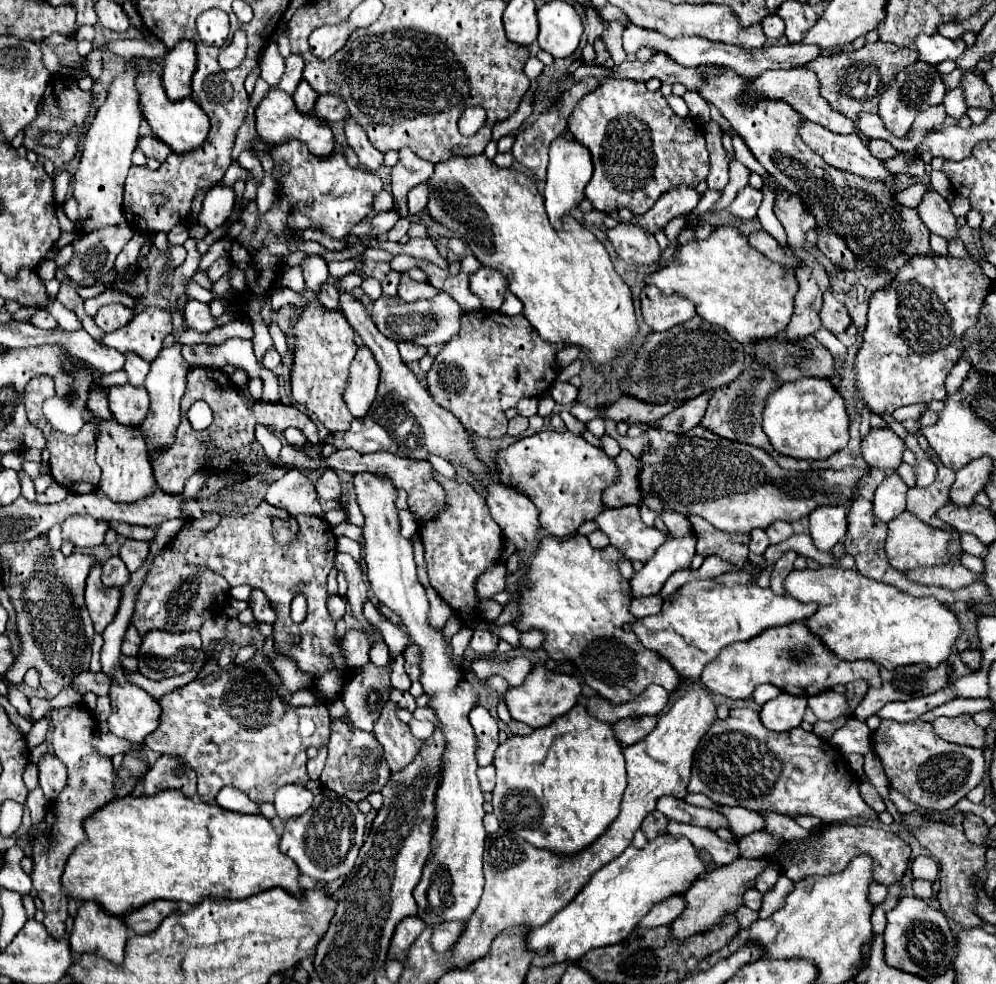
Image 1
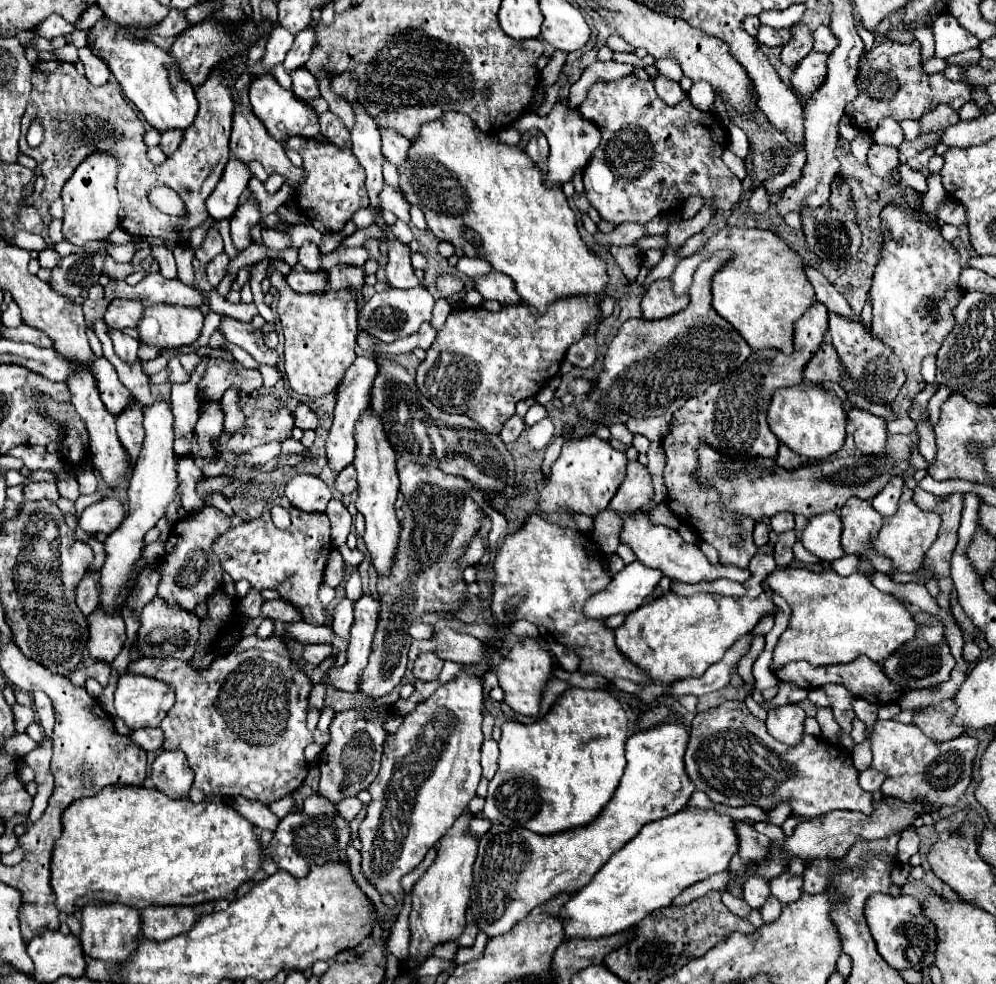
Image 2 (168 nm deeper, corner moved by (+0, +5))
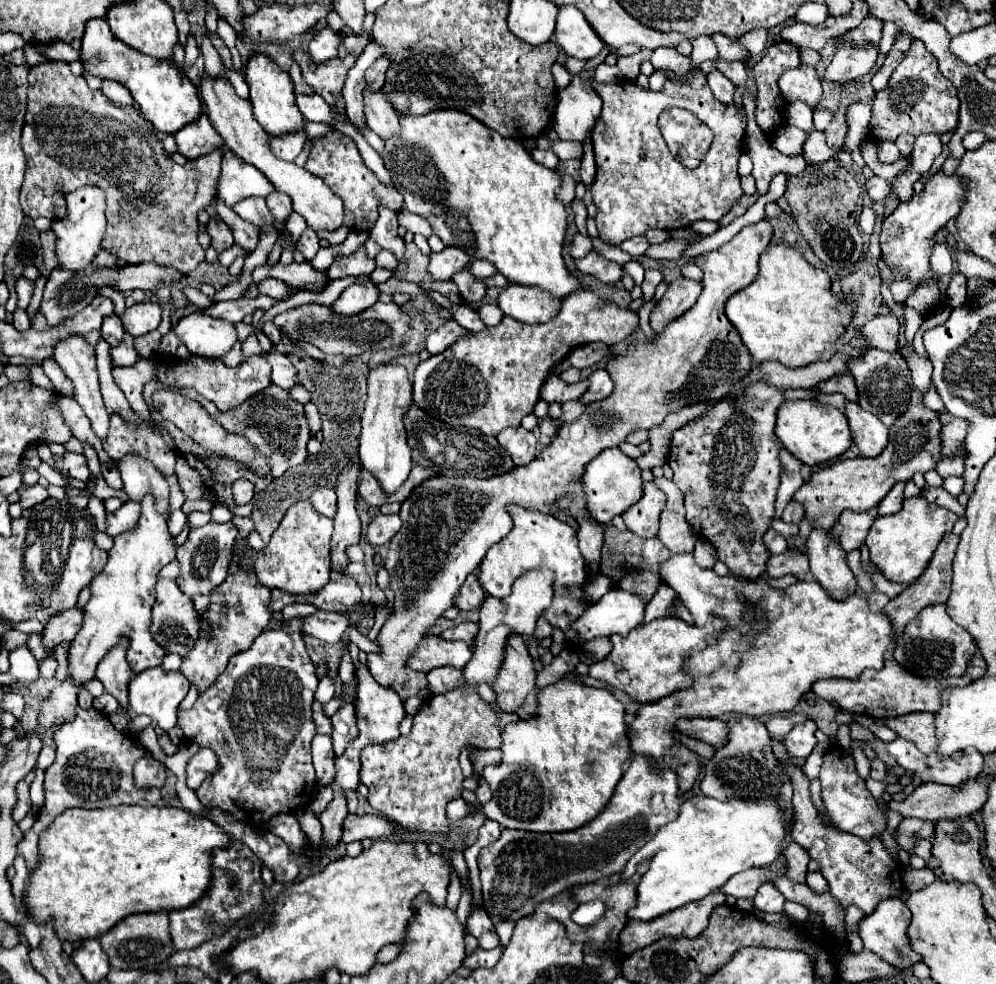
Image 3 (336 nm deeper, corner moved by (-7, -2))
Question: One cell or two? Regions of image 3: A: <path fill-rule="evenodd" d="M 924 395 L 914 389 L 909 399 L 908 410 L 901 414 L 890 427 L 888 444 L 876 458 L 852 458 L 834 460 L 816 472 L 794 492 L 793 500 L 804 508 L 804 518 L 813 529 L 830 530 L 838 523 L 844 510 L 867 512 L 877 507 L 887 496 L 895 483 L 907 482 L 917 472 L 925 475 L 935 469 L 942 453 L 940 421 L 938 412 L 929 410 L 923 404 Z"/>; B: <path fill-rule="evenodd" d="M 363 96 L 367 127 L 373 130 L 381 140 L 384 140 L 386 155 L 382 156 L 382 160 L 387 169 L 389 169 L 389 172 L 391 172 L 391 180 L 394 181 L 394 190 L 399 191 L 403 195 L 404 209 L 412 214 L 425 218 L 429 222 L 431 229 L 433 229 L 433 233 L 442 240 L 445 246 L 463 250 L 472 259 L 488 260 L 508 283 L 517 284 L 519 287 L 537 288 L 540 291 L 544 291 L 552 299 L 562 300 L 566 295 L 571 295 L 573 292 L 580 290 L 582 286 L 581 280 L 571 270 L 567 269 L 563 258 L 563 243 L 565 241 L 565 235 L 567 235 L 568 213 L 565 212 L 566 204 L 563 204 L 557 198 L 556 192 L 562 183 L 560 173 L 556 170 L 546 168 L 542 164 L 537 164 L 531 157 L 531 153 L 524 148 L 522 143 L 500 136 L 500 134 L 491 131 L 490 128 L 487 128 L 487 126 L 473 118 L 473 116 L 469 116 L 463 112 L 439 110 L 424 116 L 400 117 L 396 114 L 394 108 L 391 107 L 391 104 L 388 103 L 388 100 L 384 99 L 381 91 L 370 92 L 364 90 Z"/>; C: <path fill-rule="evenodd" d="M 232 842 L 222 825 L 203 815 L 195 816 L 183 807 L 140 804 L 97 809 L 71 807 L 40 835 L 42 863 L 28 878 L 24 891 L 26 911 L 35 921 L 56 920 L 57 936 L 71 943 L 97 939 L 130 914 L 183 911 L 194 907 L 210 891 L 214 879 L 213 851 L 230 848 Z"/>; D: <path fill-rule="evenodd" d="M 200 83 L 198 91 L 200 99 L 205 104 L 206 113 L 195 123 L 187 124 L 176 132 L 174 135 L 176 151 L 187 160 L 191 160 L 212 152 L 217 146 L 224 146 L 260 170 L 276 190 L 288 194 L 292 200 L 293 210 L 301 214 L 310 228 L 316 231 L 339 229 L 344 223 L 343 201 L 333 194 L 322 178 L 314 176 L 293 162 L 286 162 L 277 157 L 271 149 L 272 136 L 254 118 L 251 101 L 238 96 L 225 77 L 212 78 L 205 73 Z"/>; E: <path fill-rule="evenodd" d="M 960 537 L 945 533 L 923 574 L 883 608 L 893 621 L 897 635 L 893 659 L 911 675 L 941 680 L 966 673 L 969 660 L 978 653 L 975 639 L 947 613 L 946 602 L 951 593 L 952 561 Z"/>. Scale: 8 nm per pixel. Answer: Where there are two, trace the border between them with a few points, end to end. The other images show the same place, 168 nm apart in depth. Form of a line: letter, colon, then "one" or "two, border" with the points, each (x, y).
A: one
B: two, border (400, 117), (400, 133), (384, 141)
C: one
D: two, border (206, 113), (210, 124), (222, 139), (223, 145)
E: two, border (945, 604), (934, 603), (927, 605), (897, 636)

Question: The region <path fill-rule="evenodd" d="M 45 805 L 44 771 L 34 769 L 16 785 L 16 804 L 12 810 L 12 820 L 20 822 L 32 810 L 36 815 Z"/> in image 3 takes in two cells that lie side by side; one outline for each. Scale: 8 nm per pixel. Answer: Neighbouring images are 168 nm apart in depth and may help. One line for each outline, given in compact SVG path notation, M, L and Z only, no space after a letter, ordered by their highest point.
M35 768L34 772L36 776L30 785L30 797L32 801L32 812L38 815L43 805L45 805L44 771Z
M31 771L16 785L16 804L14 804L11 817L17 823L23 820L26 814L32 810L30 785L35 779L35 776L35 772Z

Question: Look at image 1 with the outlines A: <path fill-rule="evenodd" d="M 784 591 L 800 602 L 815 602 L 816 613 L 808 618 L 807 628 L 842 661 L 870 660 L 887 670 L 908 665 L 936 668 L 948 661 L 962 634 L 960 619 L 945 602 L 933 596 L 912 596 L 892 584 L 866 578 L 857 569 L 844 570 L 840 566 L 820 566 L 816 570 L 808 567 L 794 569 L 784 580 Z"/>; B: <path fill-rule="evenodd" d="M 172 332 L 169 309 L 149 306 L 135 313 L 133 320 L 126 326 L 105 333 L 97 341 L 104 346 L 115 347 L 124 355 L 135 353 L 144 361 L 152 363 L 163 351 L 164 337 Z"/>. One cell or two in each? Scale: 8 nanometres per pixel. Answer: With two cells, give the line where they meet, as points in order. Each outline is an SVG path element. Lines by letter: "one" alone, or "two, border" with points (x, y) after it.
A: one
B: one

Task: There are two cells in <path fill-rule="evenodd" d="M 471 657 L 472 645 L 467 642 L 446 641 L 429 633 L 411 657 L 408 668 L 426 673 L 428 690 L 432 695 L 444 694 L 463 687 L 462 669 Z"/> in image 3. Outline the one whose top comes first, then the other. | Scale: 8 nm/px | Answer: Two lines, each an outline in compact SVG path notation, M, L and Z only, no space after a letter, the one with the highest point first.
M426 635L411 657L408 668L419 673L430 672L432 668L448 666L458 669L465 668L472 657L472 645L465 641L446 641L440 637Z
M448 666L432 668L426 672L426 680L432 695L444 694L464 685L462 669Z

